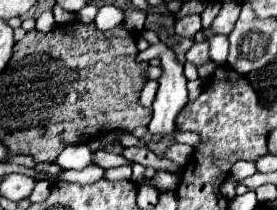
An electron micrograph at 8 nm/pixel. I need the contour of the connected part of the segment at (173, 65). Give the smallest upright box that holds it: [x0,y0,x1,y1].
[140,43,188,135]

